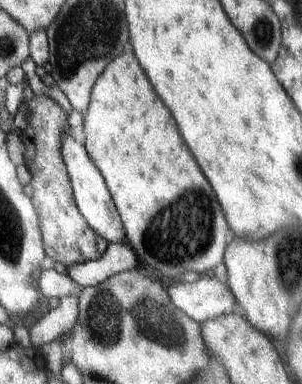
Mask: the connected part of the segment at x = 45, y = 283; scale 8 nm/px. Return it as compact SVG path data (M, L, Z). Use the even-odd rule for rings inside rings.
M54 267L51 270L39 271L36 279L38 280L38 288L42 295L46 298L57 297L59 299L64 296L78 296L84 289L82 285L76 283L72 276L64 269L60 271Z

